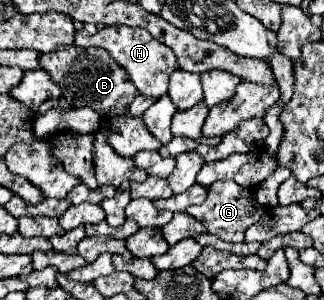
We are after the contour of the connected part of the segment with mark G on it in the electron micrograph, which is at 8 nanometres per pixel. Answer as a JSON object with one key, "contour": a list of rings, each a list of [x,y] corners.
{"contour":[[[218,180],[216,184],[212,184],[208,188],[208,198],[186,210],[190,216],[194,216],[196,220],[204,222],[208,232],[226,240],[226,242],[244,242],[244,232],[248,230],[248,226],[252,226],[256,220],[260,220],[260,216],[266,212],[266,208],[262,204],[258,204],[254,190],[252,188],[240,188],[236,182],[232,180]]]}

